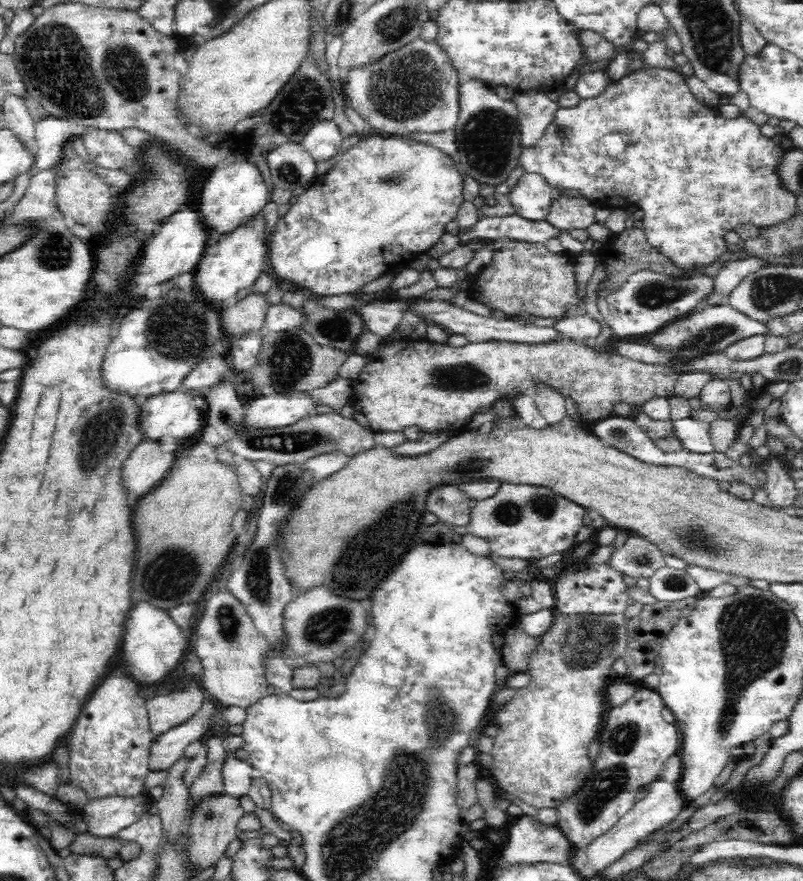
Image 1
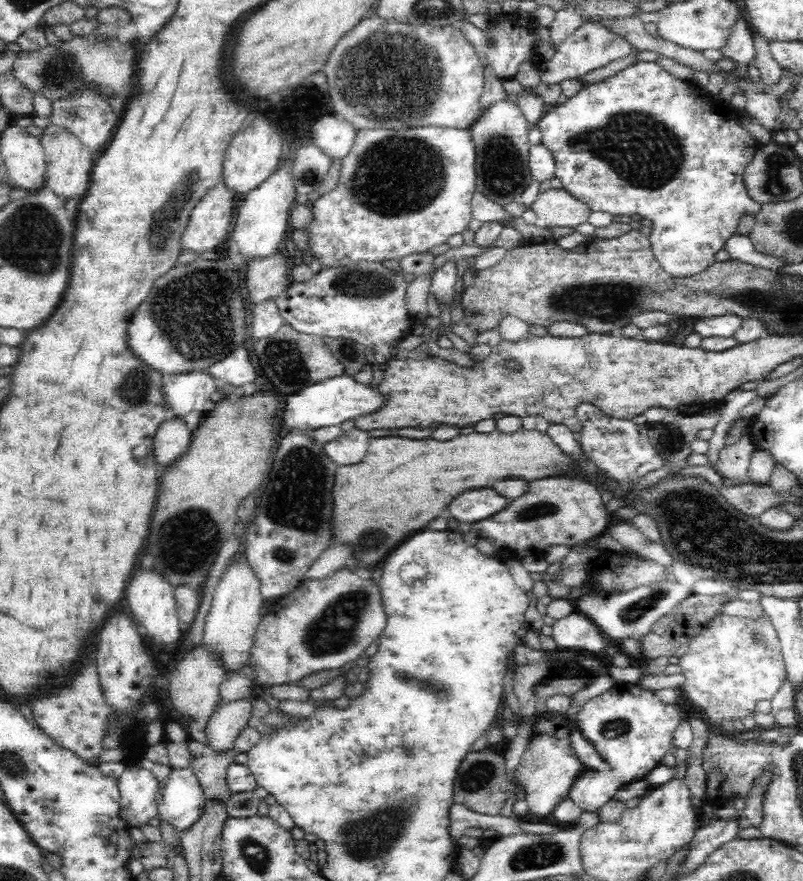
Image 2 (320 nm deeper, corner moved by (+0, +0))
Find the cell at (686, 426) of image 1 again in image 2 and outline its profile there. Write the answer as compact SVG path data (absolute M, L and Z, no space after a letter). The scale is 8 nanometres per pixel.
M744 434L734 444L722 448L718 453L714 469L722 478L732 480L733 484L748 483L750 479L747 470L749 469L752 452L757 449L753 438Z

